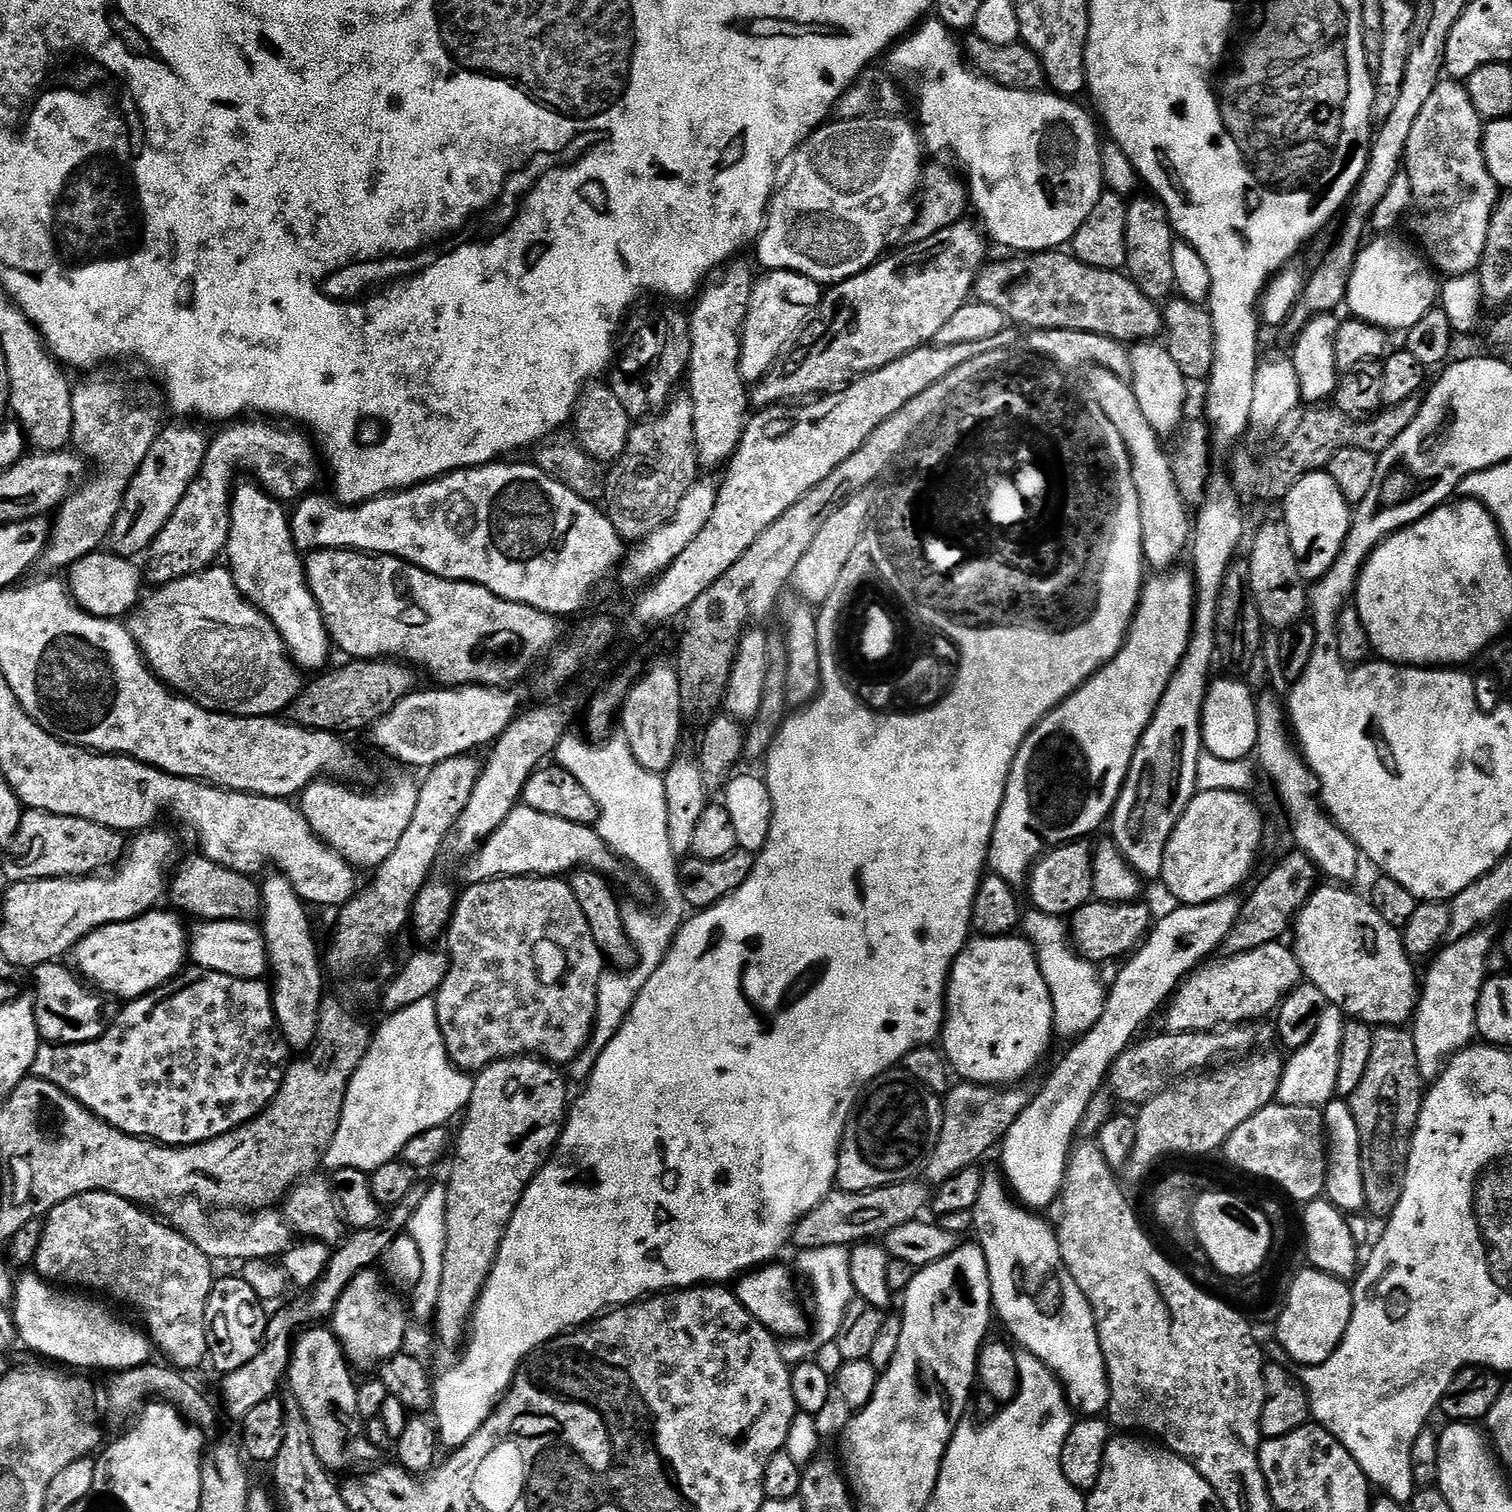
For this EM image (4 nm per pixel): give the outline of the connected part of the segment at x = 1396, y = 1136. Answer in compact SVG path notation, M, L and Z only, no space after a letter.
M1380 1026L1373 1031L1370 1062L1362 1082L1353 1090L1350 1103L1358 1122L1362 1186L1367 1211L1387 1218L1398 1206L1408 1169L1408 1146L1418 1122L1422 1077L1411 1031L1404 1026Z

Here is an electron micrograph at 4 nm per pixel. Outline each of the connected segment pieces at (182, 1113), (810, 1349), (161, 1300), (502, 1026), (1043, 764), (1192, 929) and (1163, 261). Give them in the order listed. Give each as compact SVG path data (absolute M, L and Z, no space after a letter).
M193 967L191 969L192 972L188 972L189 970L181 971L180 975L176 977L175 980L170 981L169 984L163 984L162 987L156 988L152 992L147 992L145 996L140 996L136 1000L127 1001L123 1005L124 1008L120 1013L116 1016L116 1021L109 1023L107 1025L106 1031L101 1034L98 1039L91 1040L88 1044L49 1044L47 1042L41 1043L40 1049L38 1050L38 1054L34 1058L34 1066L31 1070L31 1075L38 1080L45 1080L46 1082L50 1082L54 1086L58 1086L66 1093L67 1096L73 1096L80 1105L84 1108L89 1108L96 1117L100 1120L104 1120L110 1126L114 1126L118 1130L122 1130L126 1134L130 1134L131 1136L141 1136L143 1140L155 1140L157 1144L170 1144L173 1146L183 1146L186 1144L201 1144L202 1142L206 1142L207 1140L213 1140L214 1138L218 1138L222 1134L226 1134L227 1132L233 1132L234 1129L240 1128L243 1124L248 1124L252 1121L256 1116L259 1116L260 1113L265 1112L267 1108L272 1104L272 1100L278 1094L278 1090L282 1086L282 1082L284 1081L284 1070L286 1065L290 1060L290 1052L284 1043L284 1035L280 1032L280 1026L276 1023L276 1011L274 1010L274 1006L272 1005L272 989L269 987L267 983L261 982L260 980L243 980L242 978L230 978L226 974L218 974L217 972L212 972L208 968L197 968Z
M842 1246L806 1248L799 1255L795 1271L797 1273L800 1271L808 1279L809 1286L812 1287L812 1300L816 1303L816 1320L814 1316L814 1323L811 1325L810 1335L807 1338L796 1338L783 1345L784 1358L792 1366L799 1364L802 1360L815 1357L817 1350L822 1345L835 1341L839 1334L839 1328L843 1324L844 1316L847 1314L848 1304L854 1299L852 1282L848 1279L847 1268L850 1266L852 1257L848 1248Z
M113 1192L78 1194L54 1206L42 1224L44 1233L34 1261L34 1272L57 1285L75 1286L105 1297L113 1296L114 1299L137 1308L144 1319L143 1327L159 1355L161 1352L165 1356L161 1357L177 1369L189 1370L188 1368L196 1368L203 1360L205 1363L209 1359L206 1306L214 1283L214 1264L207 1254L194 1246L194 1242L187 1240L181 1232L167 1223L159 1224L148 1212L151 1211L131 1200L115 1196Z
M501 876L499 880L485 880L482 884L468 884L465 889L465 892L459 893L456 908L452 912L452 923L449 924L446 933L446 940L452 943L449 972L434 995L438 1010L438 1026L442 1030L448 1057L460 1071L469 1074L479 1074L495 1060L505 1060L507 1056L531 1054L557 1066L571 1064L588 1046L588 1037L592 1035L596 1023L598 982L600 975L606 971L606 957L594 942L590 922L586 918L582 906L578 906L578 898L574 898L574 890L568 884L567 879L551 876Z
M1164 570L1161 576L1156 576L1145 583L1141 594L1140 604L1136 608L1136 614L1132 618L1131 625L1128 630L1128 636L1124 639L1124 645L1120 647L1120 652L1113 660L1109 660L1103 668L1099 668L1090 679L1079 688L1078 691L1070 693L1060 705L1049 712L1048 715L1041 718L1036 729L1022 742L1022 746L1018 750L1018 754L1012 763L1012 769L1008 775L1006 782L1006 794L1002 798L1002 806L1000 813L996 819L994 826L994 834L992 841L988 847L987 867L991 869L997 876L1001 876L1008 884L1020 886L1027 881L1030 875L1030 869L1040 859L1045 850L1051 849L1053 846L1059 846L1069 842L1080 842L1091 832L1096 832L1100 827L1105 827L1106 821L1111 817L1113 808L1116 807L1120 791L1124 788L1124 783L1128 777L1128 767L1132 764L1132 759L1136 753L1136 747L1140 744L1142 734L1148 729L1148 721L1150 719L1150 700L1148 704L1148 668L1168 668L1174 670L1180 665L1180 660L1184 656L1184 651L1188 645L1188 640L1192 636L1192 613L1196 606L1196 589L1194 587L1194 577L1191 571L1172 572L1176 570Z
M1233 894L1230 896L1223 896L1217 900L1211 900L1205 904L1185 904L1183 906L1176 906L1176 909L1174 909L1169 916L1164 916L1161 918L1161 920L1159 917L1159 919L1155 921L1154 927L1151 929L1151 931L1149 931L1148 935L1144 937L1139 947L1137 947L1135 951L1133 951L1131 955L1129 955L1127 959L1125 959L1123 963L1119 965L1119 967L1121 966L1120 973L1113 978L1112 984L1110 980L1110 987L1107 989L1107 996L1105 998L1105 1009L1102 1010L1102 1016L1098 1018L1097 1024L1094 1025L1093 1028L1084 1036L1079 1037L1079 1039L1073 1043L1076 1045L1074 1045L1073 1048L1070 1049L1069 1052L1057 1062L1056 1069L1053 1070L1052 1074L1048 1078L1048 1081L1041 1086L1040 1093L1038 1093L1037 1096L1035 1093L1035 1095L1029 1099L1026 1110L1022 1110L1022 1114L1018 1114L1018 1122L1014 1122L1014 1126L1010 1126L1010 1130L1008 1133L1006 1133L1006 1135L1004 1135L1004 1139L1002 1141L1002 1149L1004 1148L1004 1172L1002 1171L1002 1176L1006 1181L1013 1197L1015 1197L1019 1203L1023 1204L1025 1208L1029 1210L1044 1210L1040 1208L1050 1207L1055 1200L1057 1203L1058 1197L1061 1195L1064 1186L1064 1176L1066 1173L1068 1173L1068 1158L1071 1156L1072 1149L1074 1147L1074 1139L1072 1140L1072 1138L1075 1136L1076 1131L1078 1133L1081 1131L1084 1123L1084 1117L1088 1114L1088 1108L1091 1105L1092 1099L1101 1095L1102 1090L1100 1090L1100 1087L1105 1087L1108 1074L1112 1071L1113 1062L1117 1060L1117 1058L1119 1058L1121 1054L1128 1049L1128 1047L1130 1047L1133 1041L1137 1039L1136 1031L1138 1031L1139 1028L1142 1027L1143 1024L1146 1023L1156 1011L1156 1015L1161 1011L1161 1008L1168 1002L1172 993L1180 987L1184 977L1187 976L1189 972L1196 971L1201 964L1205 963L1205 961L1207 961L1209 957L1213 955L1213 953L1215 953L1212 952L1215 950L1215 948L1217 951L1217 949L1223 945L1226 934L1230 934L1230 930L1234 926L1234 922L1240 913L1240 905L1242 900L1241 897L1238 897L1239 895Z
M1135 197L1127 208L1126 250L1127 275L1147 297L1157 302L1165 301L1175 289L1173 278L1173 242L1176 239L1168 213L1154 198Z

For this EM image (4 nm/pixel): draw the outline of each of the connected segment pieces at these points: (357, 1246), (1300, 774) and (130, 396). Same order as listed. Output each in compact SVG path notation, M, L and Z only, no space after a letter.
M423 1187L412 1188L406 1199L391 1209L392 1217L389 1218L388 1225L386 1225L386 1220L383 1226L353 1231L333 1251L320 1281L312 1288L307 1289L301 1295L304 1296L301 1300L296 1300L293 1304L278 1309L276 1313L274 1311L271 1313L268 1329L264 1335L264 1347L260 1349L258 1354L254 1354L254 1358L250 1358L250 1362L246 1362L246 1366L238 1366L238 1370L227 1373L223 1377L224 1385L221 1386L220 1392L224 1395L224 1408L236 1419L236 1422L243 1421L244 1416L250 1414L250 1410L254 1410L254 1406L258 1406L258 1402L271 1400L279 1393L276 1391L279 1390L280 1383L282 1385L285 1383L288 1362L292 1358L292 1346L298 1333L305 1326L319 1325L331 1317L338 1298L342 1298L346 1286L350 1286L350 1282L354 1282L354 1278L359 1272L371 1269L375 1265L372 1263L375 1260L377 1263L383 1257L384 1251L390 1246L390 1242L395 1236L401 1230L407 1229L411 1216L422 1203L424 1194Z
M1260 696L1256 713L1258 714L1258 742L1255 755L1261 769L1268 771L1272 784L1280 795L1280 804L1288 815L1288 824L1292 827L1292 836L1296 839L1295 847L1316 864L1321 873L1329 876L1332 882L1348 882L1360 872L1362 853L1360 847L1332 820L1324 811L1318 795L1316 775L1304 759L1304 753L1298 747L1293 733L1290 731L1290 721L1286 708L1272 696Z
M108 366L93 371L85 375L88 377L80 385L77 383L73 387L72 444L75 451L94 465L94 475L55 513L52 537L40 556L38 568L44 571L41 573L63 573L74 562L97 551L103 545L100 543L111 537L126 490L160 433L160 419L166 413L166 396L161 385L151 384L146 377L135 376L120 367L124 366Z

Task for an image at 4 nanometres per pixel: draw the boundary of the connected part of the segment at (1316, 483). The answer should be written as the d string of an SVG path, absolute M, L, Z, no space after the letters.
M1327 470L1306 474L1294 485L1282 501L1282 523L1290 534L1290 546L1294 546L1294 558L1305 581L1315 582L1323 578L1334 566L1344 545L1346 534L1352 525L1353 505L1342 498L1334 478Z

